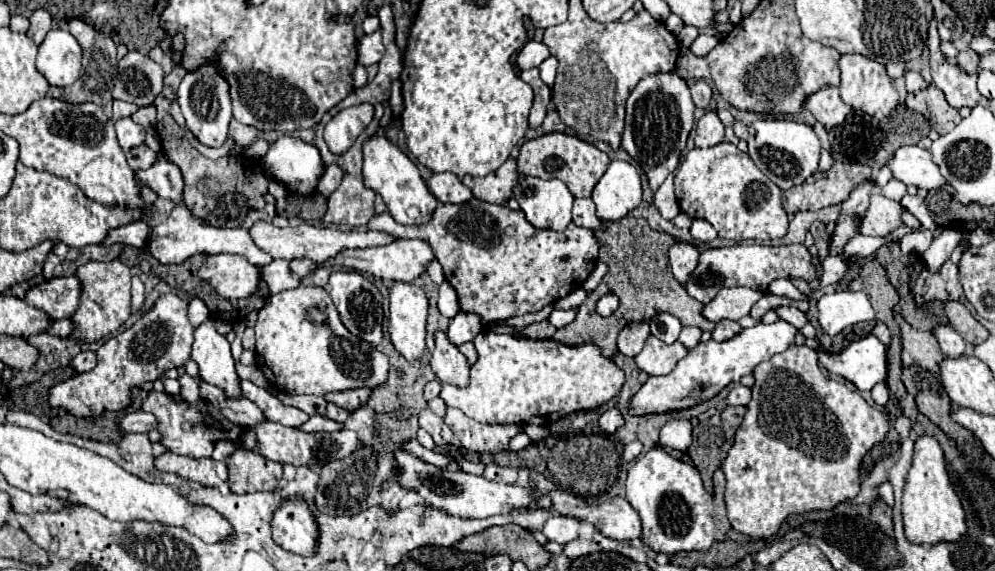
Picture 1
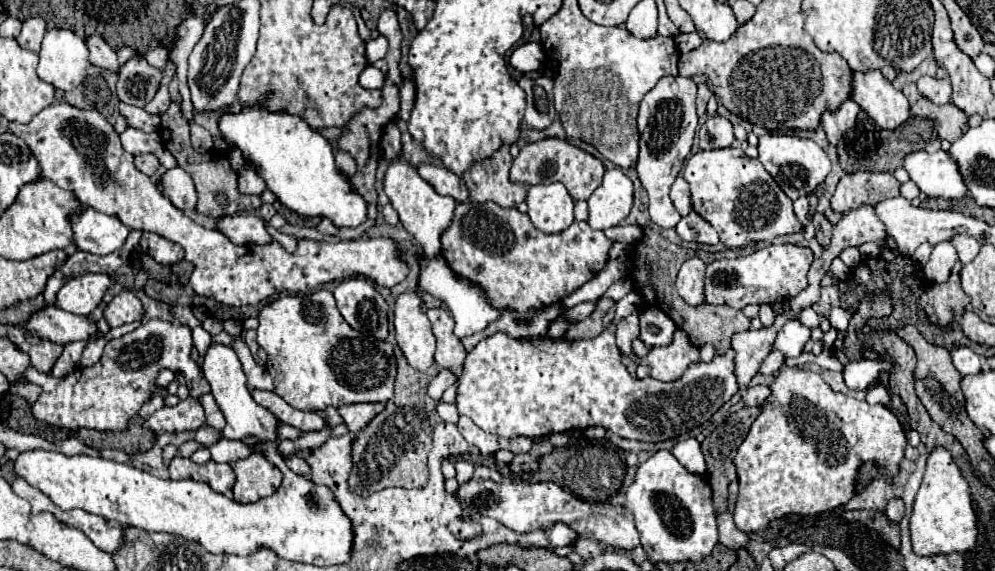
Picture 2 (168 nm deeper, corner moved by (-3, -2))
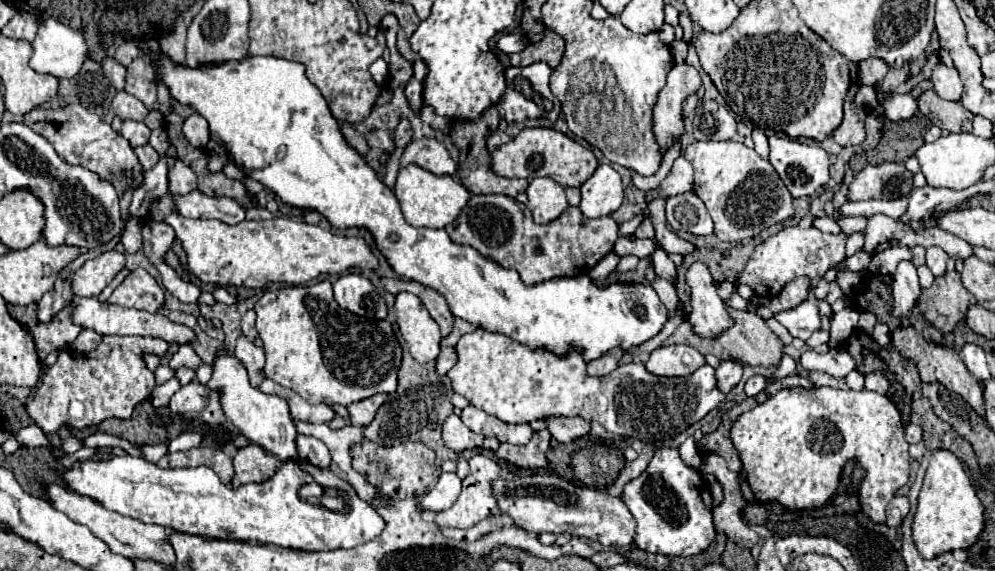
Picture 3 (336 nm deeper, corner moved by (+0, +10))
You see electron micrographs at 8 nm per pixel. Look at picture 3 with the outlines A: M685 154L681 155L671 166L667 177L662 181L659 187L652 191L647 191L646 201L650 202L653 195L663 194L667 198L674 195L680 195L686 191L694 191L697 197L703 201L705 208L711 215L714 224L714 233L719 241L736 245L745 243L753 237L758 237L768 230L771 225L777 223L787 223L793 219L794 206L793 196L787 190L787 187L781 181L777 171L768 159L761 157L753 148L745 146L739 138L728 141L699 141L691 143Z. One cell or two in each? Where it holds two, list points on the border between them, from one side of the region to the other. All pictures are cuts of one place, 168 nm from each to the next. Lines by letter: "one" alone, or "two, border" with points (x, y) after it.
A: two, border (681, 156), (692, 167), (692, 189)

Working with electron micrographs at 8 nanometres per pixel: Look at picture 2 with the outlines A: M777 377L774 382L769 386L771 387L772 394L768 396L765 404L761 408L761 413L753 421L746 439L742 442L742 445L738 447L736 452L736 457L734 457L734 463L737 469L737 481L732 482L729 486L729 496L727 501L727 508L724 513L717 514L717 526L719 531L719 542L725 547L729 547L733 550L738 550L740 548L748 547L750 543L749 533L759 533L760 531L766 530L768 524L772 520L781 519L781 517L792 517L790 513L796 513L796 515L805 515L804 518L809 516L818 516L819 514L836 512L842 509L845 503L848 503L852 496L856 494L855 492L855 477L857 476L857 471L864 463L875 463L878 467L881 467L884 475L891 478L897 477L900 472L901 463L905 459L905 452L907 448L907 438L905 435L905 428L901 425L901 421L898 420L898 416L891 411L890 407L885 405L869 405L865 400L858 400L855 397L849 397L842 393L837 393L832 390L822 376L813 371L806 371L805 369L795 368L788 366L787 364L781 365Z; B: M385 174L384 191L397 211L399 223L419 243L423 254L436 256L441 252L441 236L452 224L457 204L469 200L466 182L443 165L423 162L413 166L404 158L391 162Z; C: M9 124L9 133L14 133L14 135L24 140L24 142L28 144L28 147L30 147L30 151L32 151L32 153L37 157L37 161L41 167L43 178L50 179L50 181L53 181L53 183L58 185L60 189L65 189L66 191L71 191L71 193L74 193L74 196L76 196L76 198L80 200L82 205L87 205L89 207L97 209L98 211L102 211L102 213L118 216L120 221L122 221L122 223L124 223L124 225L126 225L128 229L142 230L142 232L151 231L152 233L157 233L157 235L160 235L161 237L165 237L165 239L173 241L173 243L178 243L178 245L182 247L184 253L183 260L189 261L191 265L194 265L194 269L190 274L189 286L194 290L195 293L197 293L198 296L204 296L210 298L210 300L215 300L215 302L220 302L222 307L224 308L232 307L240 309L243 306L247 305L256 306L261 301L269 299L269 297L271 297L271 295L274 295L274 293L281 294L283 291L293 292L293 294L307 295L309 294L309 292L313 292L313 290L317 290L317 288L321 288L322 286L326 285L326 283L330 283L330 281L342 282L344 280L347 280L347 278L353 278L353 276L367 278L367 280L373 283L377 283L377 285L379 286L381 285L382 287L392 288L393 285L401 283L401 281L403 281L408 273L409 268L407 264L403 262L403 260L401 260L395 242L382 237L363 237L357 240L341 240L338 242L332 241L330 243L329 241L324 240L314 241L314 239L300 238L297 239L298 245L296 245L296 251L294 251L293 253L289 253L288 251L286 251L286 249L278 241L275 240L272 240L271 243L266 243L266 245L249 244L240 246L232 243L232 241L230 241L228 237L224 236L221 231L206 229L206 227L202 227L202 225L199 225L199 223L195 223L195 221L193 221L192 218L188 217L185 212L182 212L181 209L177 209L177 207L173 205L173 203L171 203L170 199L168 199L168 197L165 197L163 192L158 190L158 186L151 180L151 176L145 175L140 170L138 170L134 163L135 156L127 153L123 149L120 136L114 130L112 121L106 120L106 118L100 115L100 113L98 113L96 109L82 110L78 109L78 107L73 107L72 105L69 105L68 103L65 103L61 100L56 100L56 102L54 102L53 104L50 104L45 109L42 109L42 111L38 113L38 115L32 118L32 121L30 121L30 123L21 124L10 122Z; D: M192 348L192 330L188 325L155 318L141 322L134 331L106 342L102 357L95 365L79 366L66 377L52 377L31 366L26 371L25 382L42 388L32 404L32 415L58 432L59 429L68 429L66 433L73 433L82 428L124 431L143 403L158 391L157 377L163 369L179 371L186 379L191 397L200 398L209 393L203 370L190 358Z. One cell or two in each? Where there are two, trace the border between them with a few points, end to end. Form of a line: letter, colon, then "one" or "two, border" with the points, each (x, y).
A: two, border (737, 481), (738, 494), (732, 518), (734, 523), (748, 534)
B: two, border (415, 166), (414, 168), (417, 172), (438, 193), (448, 194), (457, 203)
C: one
D: one

